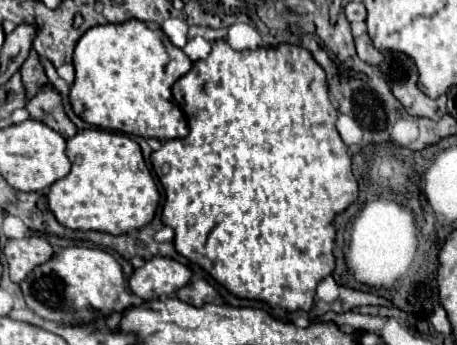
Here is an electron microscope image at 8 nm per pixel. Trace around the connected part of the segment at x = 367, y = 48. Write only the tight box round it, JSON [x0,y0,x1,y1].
[354,34,384,66]

